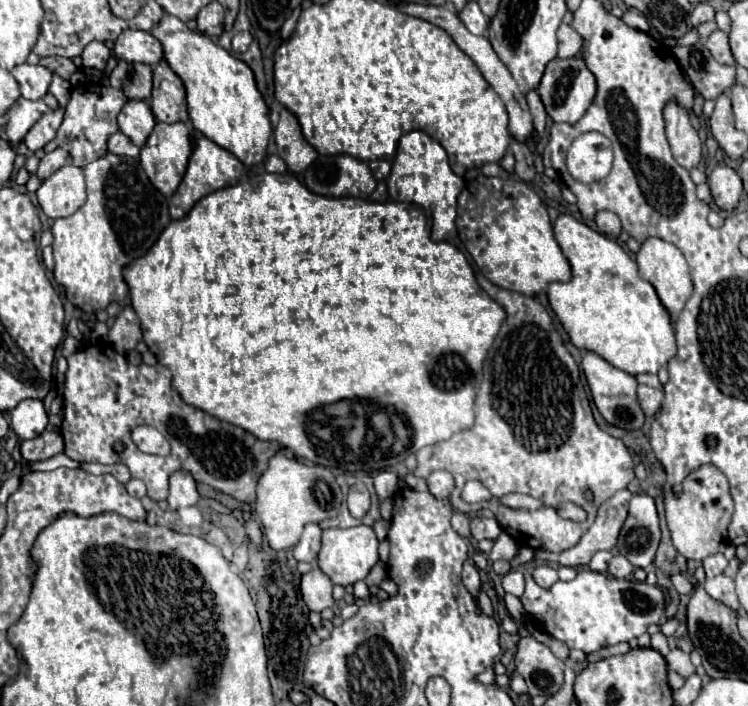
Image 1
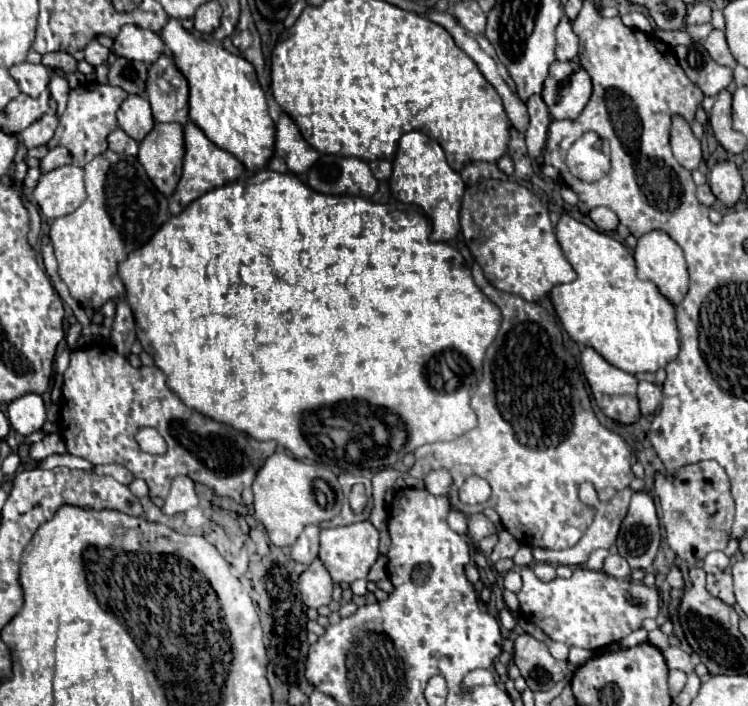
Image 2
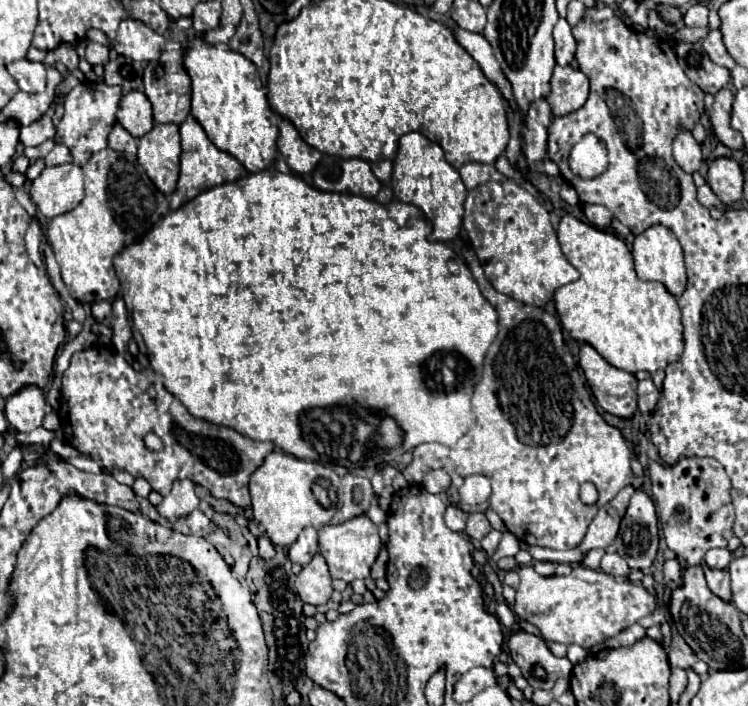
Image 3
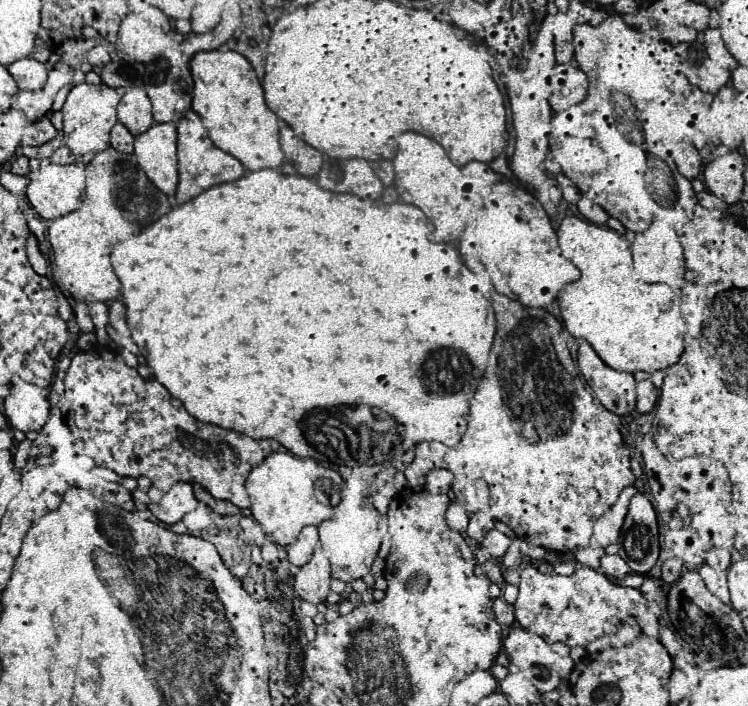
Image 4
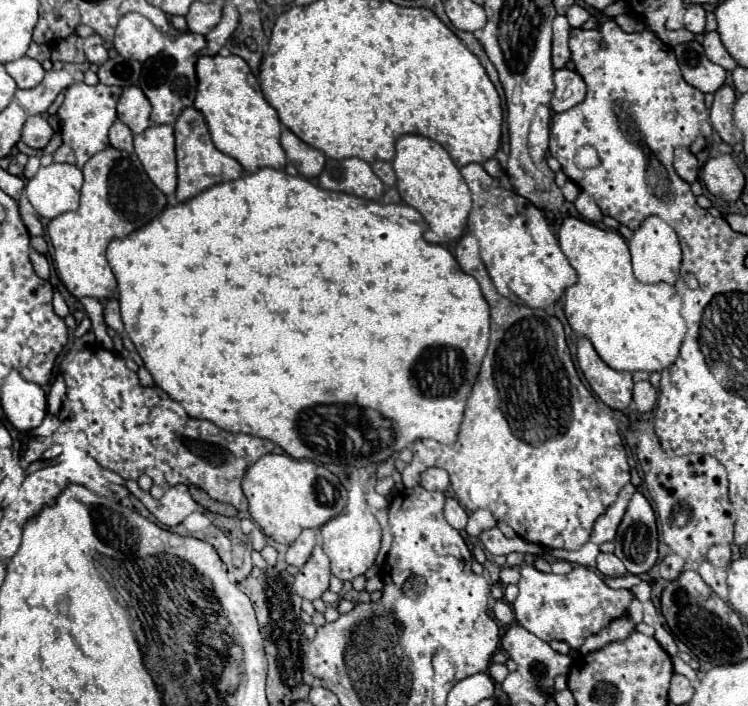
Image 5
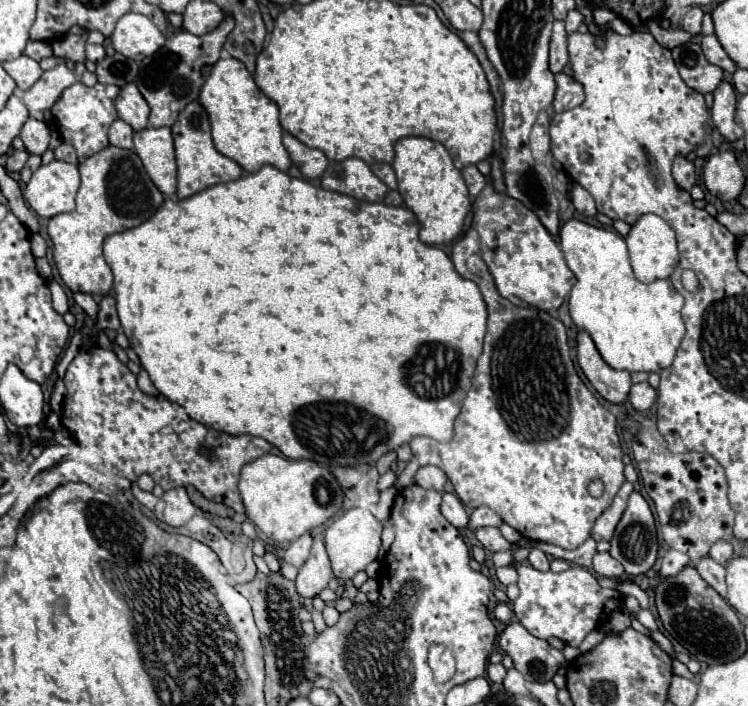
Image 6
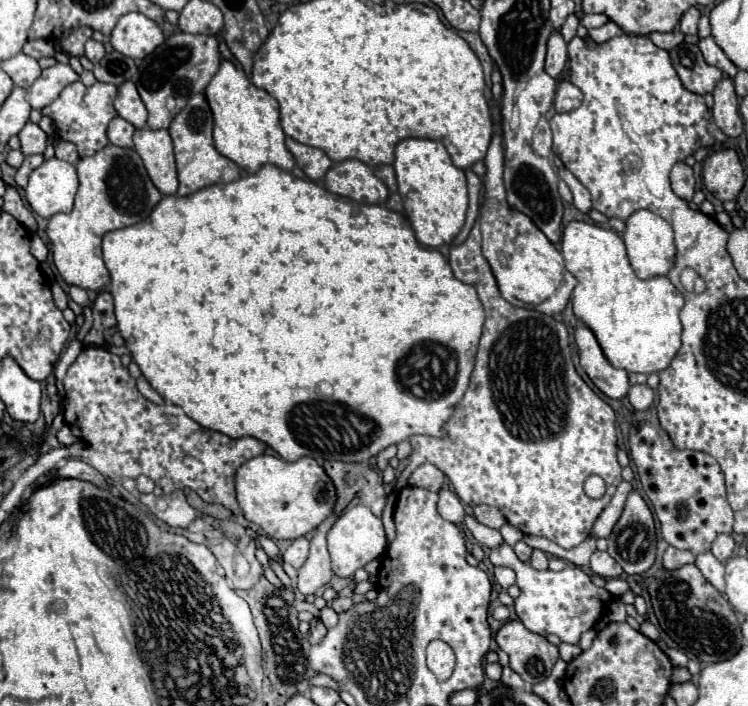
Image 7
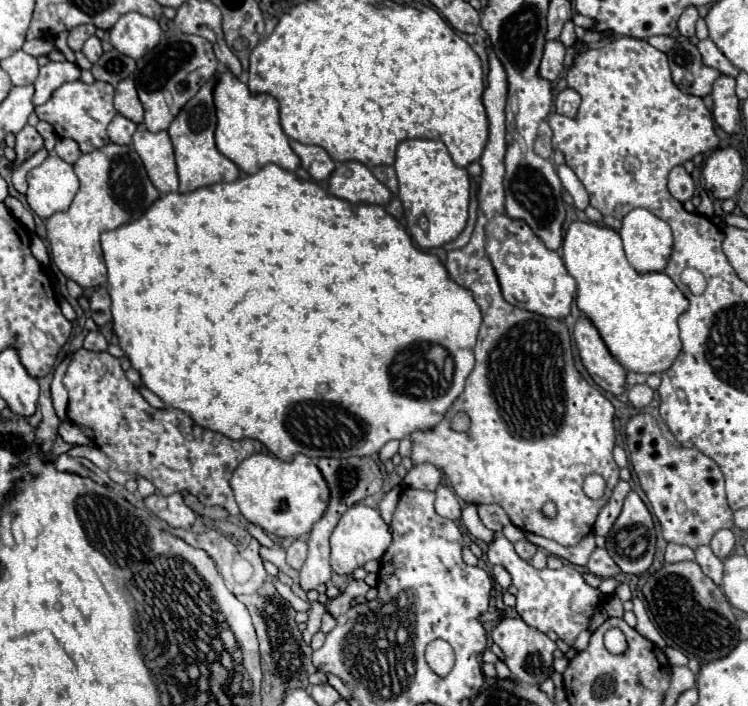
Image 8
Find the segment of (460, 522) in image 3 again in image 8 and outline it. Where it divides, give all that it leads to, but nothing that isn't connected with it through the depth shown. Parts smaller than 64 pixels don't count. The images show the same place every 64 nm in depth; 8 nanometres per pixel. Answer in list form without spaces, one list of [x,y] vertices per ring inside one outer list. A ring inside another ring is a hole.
[[[440,484],[436,488],[436,512],[440,516],[444,516],[444,518],[450,518],[450,520],[458,520],[460,518],[460,512],[462,512],[458,498],[444,484]]]

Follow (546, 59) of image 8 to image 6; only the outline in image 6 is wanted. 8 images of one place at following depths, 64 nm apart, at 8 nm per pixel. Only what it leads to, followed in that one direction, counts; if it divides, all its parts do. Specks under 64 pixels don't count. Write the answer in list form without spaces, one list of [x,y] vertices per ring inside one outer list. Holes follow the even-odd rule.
[[[554,22],[552,38],[550,38],[550,72],[558,74],[568,64],[568,48],[566,48],[566,30],[564,22]]]

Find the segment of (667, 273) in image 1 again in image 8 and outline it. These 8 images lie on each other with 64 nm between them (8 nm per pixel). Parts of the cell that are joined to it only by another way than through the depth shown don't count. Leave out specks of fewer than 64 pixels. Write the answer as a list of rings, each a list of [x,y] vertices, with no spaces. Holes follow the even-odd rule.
[[[634,208],[622,218],[620,238],[628,262],[638,272],[662,272],[672,252],[670,226],[646,208]]]

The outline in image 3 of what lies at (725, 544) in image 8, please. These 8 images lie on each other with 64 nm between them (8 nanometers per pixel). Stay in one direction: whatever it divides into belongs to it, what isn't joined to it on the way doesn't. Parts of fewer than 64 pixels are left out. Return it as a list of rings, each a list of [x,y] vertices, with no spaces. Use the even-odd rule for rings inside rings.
[[[712,548],[706,552],[706,558],[704,558],[708,568],[720,568],[720,570],[728,568],[730,560],[732,560],[732,554],[726,548]]]

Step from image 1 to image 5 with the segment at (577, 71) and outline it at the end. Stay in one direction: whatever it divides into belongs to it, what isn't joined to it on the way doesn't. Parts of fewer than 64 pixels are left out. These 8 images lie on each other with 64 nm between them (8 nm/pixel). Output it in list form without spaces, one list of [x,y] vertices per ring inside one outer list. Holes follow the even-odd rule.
[[[566,68],[556,70],[554,84],[556,84],[556,92],[554,92],[554,100],[552,100],[554,112],[564,112],[564,110],[576,106],[578,102],[582,102],[586,96],[586,86],[584,86],[582,78],[572,70],[566,70]]]

